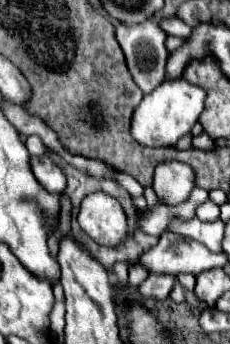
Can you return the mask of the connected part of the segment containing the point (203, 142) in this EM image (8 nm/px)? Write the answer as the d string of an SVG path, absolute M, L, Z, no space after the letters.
M202 132L200 136L192 136L192 148L198 148L198 150L212 150L214 148L214 140Z

